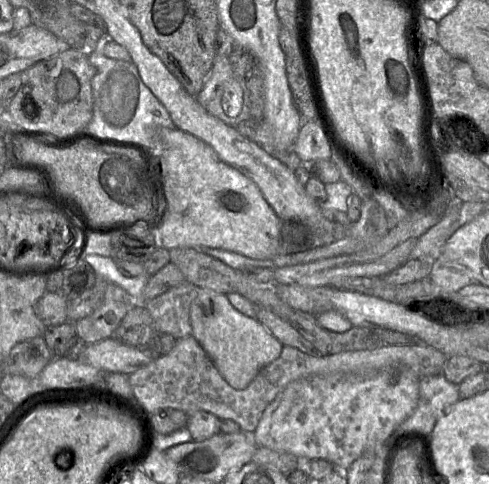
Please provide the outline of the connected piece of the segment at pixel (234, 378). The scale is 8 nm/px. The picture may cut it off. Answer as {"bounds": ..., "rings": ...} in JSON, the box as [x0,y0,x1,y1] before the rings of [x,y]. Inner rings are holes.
{"bounds":[190,288,284,389],"rings":[[[199,288],[190,305],[192,335],[227,383],[235,389],[244,389],[262,368],[280,356],[284,345],[256,318],[237,310],[226,294]]]}

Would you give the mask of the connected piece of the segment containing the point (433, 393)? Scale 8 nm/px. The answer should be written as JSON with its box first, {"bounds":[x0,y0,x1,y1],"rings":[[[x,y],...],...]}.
{"bounds":[392,374,460,436],"rings":[[[442,374],[431,375],[421,378],[420,388],[419,388],[419,401],[414,412],[398,427],[398,430],[392,435],[394,436],[396,433],[409,431],[409,430],[417,430],[422,433],[431,434],[433,431],[437,420],[440,418],[444,410],[456,403],[460,400],[459,394],[459,385],[455,385],[449,382],[445,376]]]}

